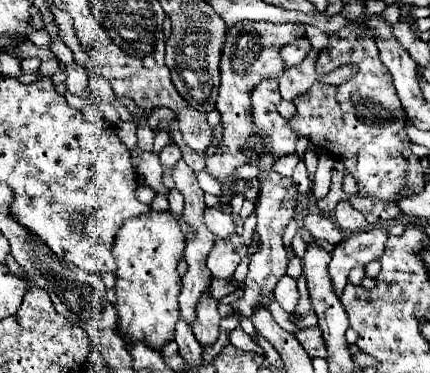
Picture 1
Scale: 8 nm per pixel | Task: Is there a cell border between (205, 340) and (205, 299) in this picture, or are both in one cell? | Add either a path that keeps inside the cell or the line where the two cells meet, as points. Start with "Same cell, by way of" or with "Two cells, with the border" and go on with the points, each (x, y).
Same cell, by way of (205, 320)

